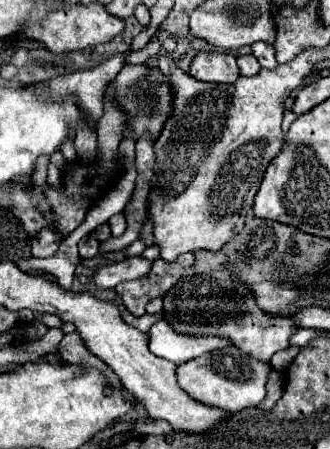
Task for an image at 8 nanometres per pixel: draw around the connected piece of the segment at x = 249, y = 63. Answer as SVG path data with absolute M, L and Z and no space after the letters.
M253 54L239 56L237 64L239 64L239 70L241 70L241 76L255 76L261 70L261 66L259 66L259 62Z

